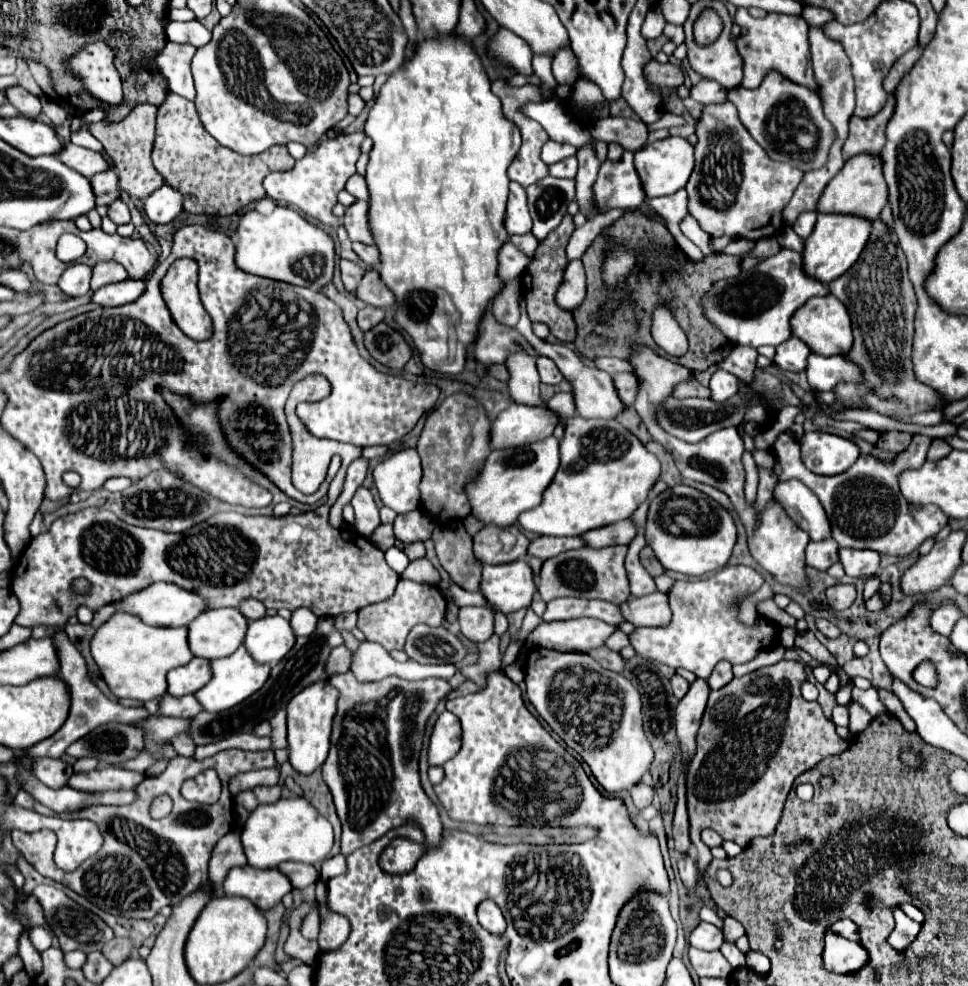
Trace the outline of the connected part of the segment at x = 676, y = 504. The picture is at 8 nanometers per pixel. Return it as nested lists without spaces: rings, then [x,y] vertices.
[[[678,484],[664,490],[650,502],[646,542],[666,570],[704,576],[726,566],[736,544],[736,526],[732,516],[712,498],[690,486]]]

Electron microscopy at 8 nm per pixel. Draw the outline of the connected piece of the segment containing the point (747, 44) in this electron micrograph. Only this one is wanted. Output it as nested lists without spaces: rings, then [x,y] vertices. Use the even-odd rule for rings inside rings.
[[[738,8],[734,22],[746,28],[746,34],[738,38],[738,48],[740,56],[744,60],[744,88],[758,88],[762,82],[762,76],[768,70],[778,70],[788,80],[796,84],[804,84],[812,90],[816,88],[814,76],[812,76],[812,66],[810,64],[810,40],[808,40],[808,24],[802,20],[802,16],[788,16],[788,14],[768,14],[764,20],[756,20],[748,14],[746,8]]]

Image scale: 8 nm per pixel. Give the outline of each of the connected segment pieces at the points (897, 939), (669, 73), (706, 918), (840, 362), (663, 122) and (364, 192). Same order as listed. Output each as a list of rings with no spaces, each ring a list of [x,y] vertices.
[[[892,908],[892,912],[894,918],[896,918],[896,928],[894,928],[892,934],[888,936],[888,944],[890,944],[894,950],[902,952],[902,950],[906,950],[906,948],[914,942],[916,934],[918,934],[918,930],[920,930],[920,924],[914,922],[912,918],[908,918],[900,908]]]
[[[652,60],[648,66],[646,66],[646,76],[652,84],[658,84],[662,88],[662,94],[666,98],[668,94],[668,88],[676,88],[684,82],[684,74],[678,66],[672,66],[670,62],[668,64],[660,64],[656,60]]]
[[[704,906],[699,913],[699,918],[701,921],[714,924],[716,927],[723,928],[723,920],[715,913],[714,910],[707,906]]]
[[[810,354],[806,374],[810,388],[816,392],[832,390],[840,380],[860,382],[860,370],[852,362],[846,362],[844,356],[826,358],[818,354]]]
[[[665,112],[659,121],[649,125],[647,128],[649,131],[654,131],[658,129],[668,129],[674,126],[683,126],[684,124],[685,120],[682,116]]]
[[[354,174],[350,180],[348,180],[348,184],[346,184],[346,190],[352,194],[352,196],[356,196],[356,200],[368,200],[368,186],[366,186],[366,180],[364,178],[360,178],[358,174]]]

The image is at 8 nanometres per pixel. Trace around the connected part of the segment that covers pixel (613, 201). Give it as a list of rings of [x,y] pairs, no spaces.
[[[624,152],[620,160],[606,160],[600,166],[598,178],[592,186],[594,202],[598,214],[614,208],[636,208],[644,202],[644,190],[640,188],[640,178],[632,164],[632,152]]]

